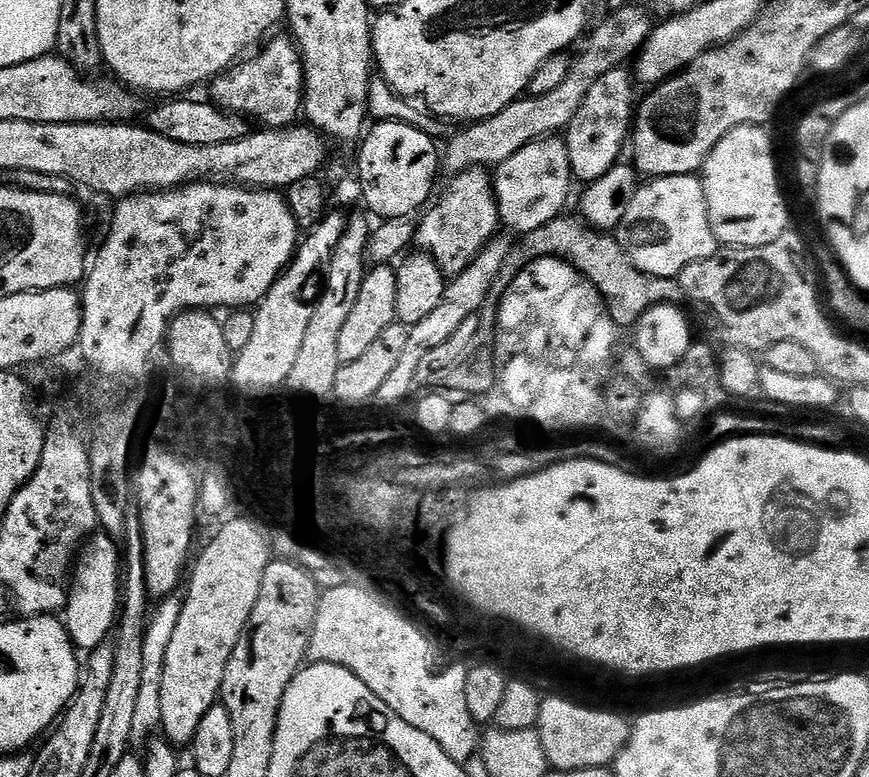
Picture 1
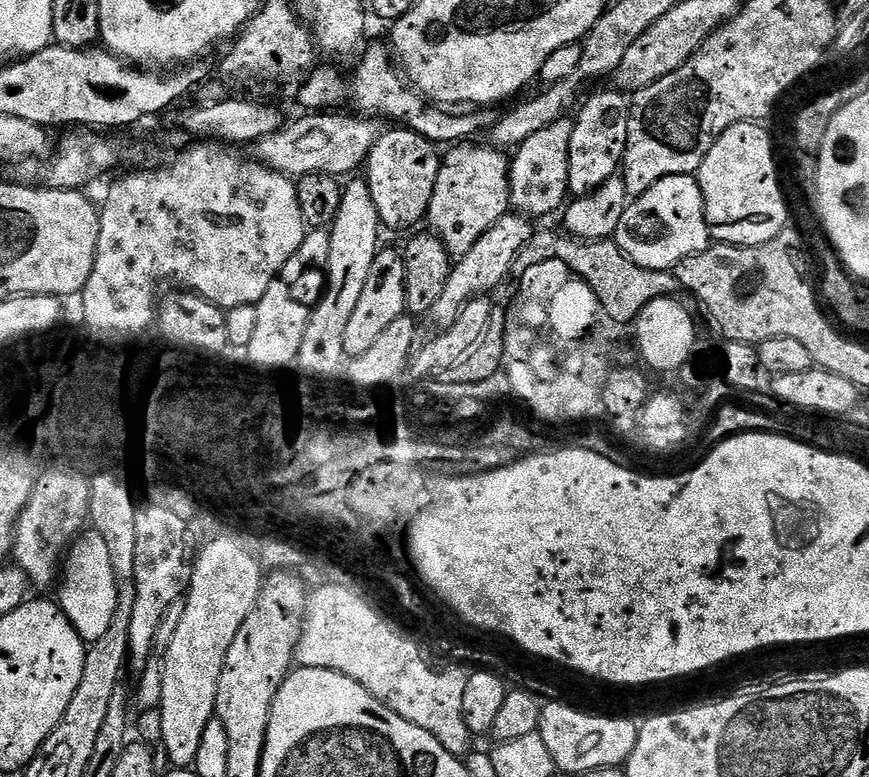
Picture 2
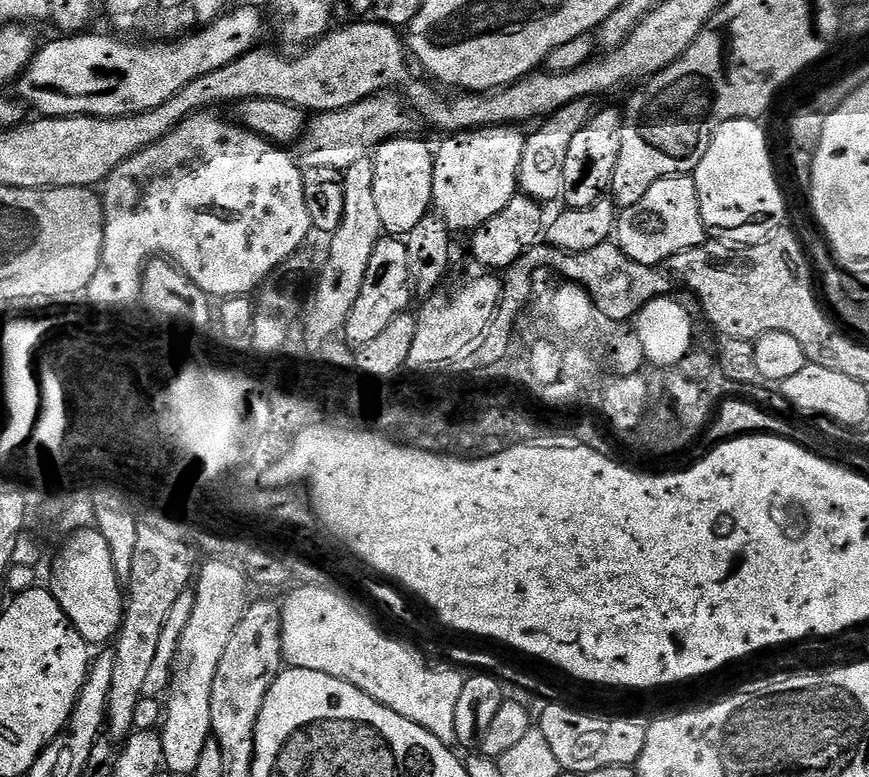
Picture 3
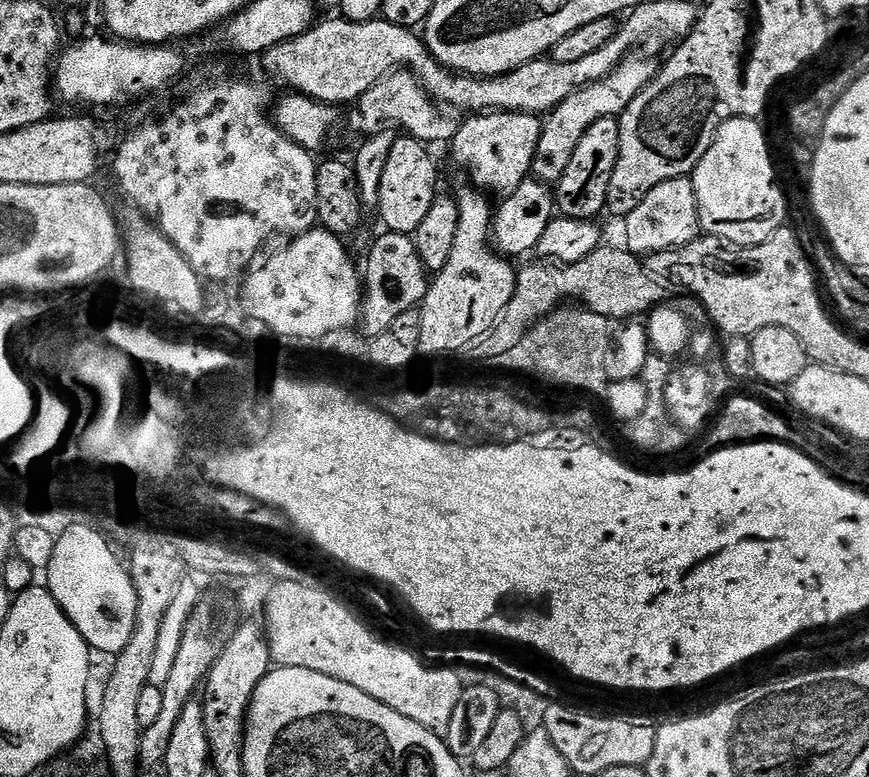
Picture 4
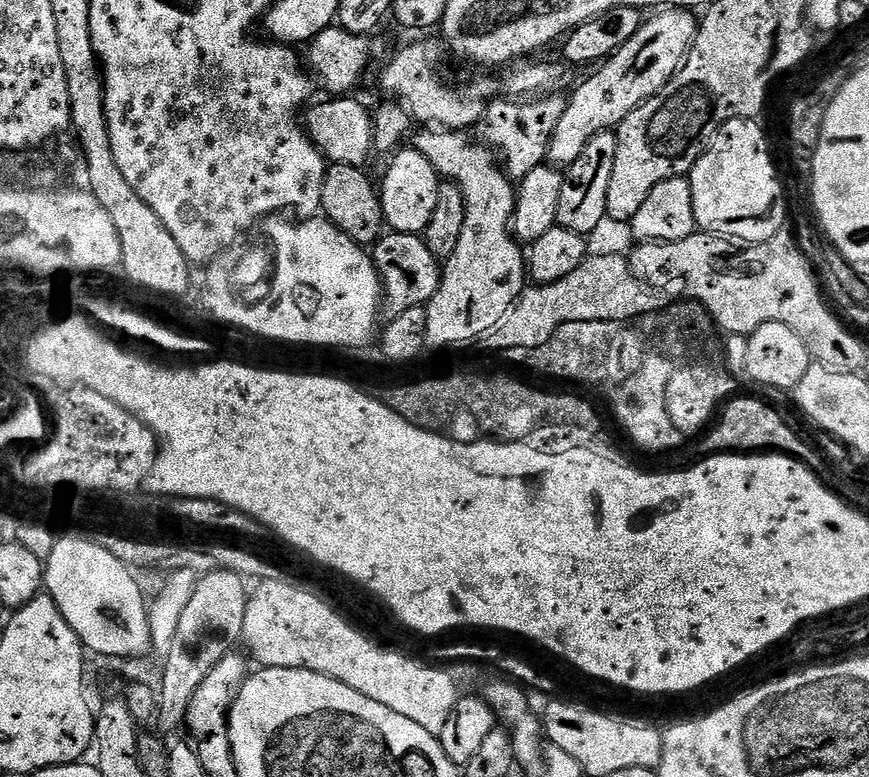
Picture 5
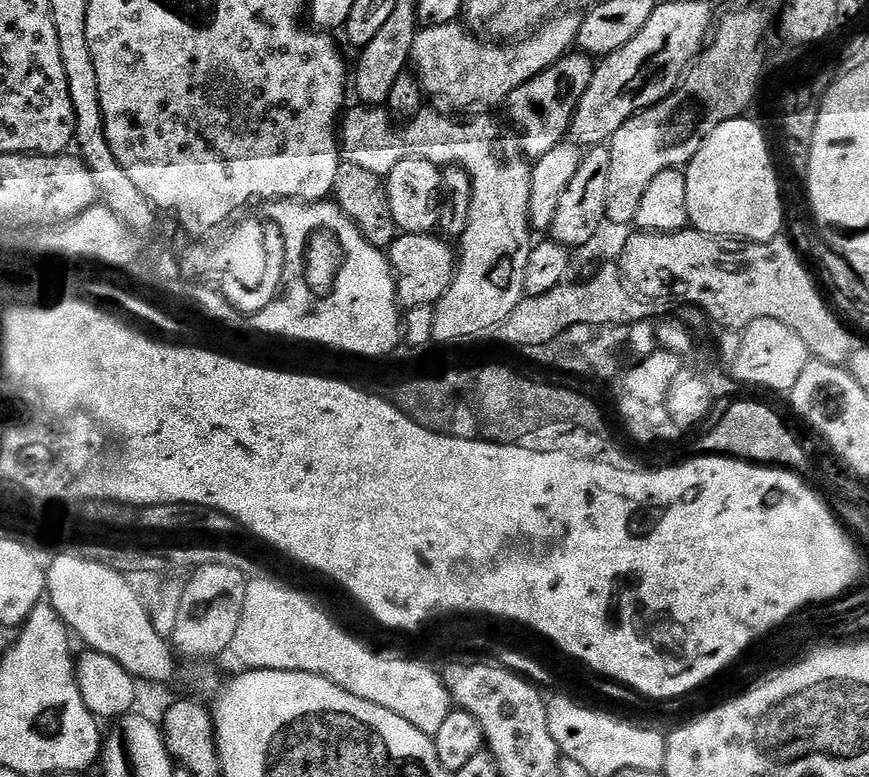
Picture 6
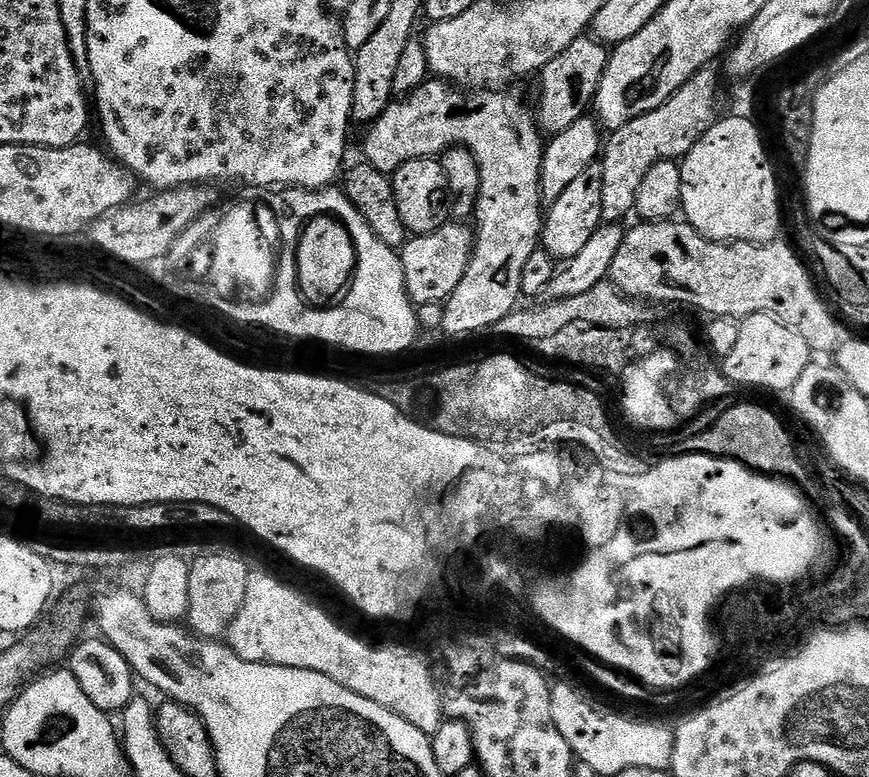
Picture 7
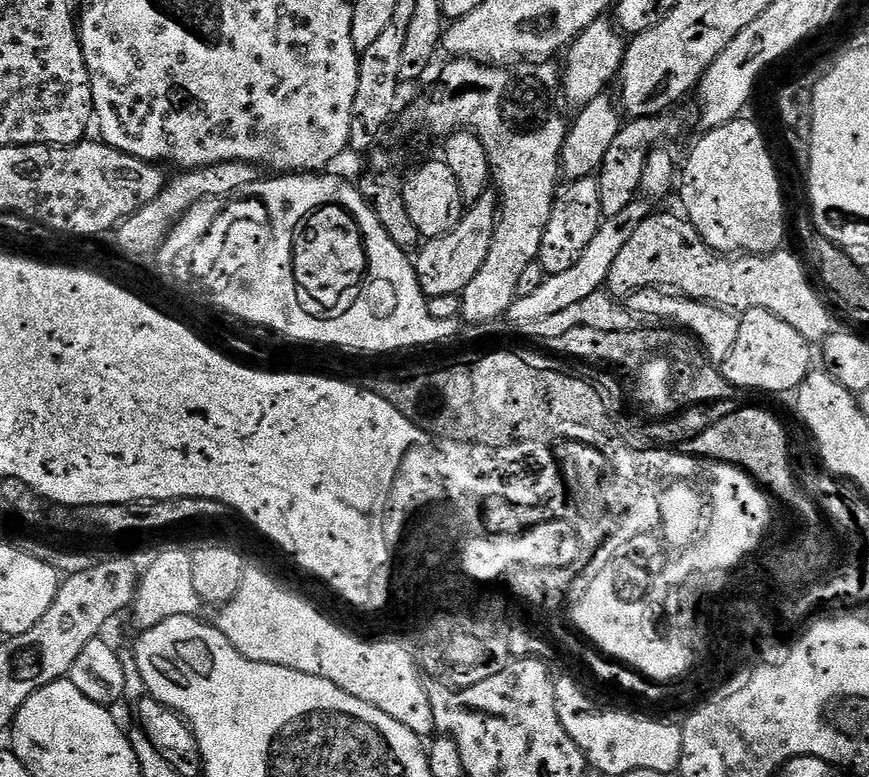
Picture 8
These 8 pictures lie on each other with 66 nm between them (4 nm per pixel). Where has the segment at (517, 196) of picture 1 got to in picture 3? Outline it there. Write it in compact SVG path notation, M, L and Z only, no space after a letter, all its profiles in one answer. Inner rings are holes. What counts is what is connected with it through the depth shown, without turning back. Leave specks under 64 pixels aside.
M575 100L553 112L543 121L544 124L533 136L524 142L524 164L520 167L519 191L541 202L559 201L564 194L564 171L566 170L566 153L570 151L570 142L574 134L582 130L590 115L590 104L586 100Z

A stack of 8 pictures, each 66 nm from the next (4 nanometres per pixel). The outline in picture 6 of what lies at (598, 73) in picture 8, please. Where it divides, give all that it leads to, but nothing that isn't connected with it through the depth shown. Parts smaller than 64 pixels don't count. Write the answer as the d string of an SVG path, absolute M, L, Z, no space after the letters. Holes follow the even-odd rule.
M572 50L545 72L530 78L507 96L507 119L518 129L526 155L538 158L554 150L554 146L565 143L578 102L582 102L582 94L586 94L586 86L590 86L590 78L594 78L595 69L593 57Z

